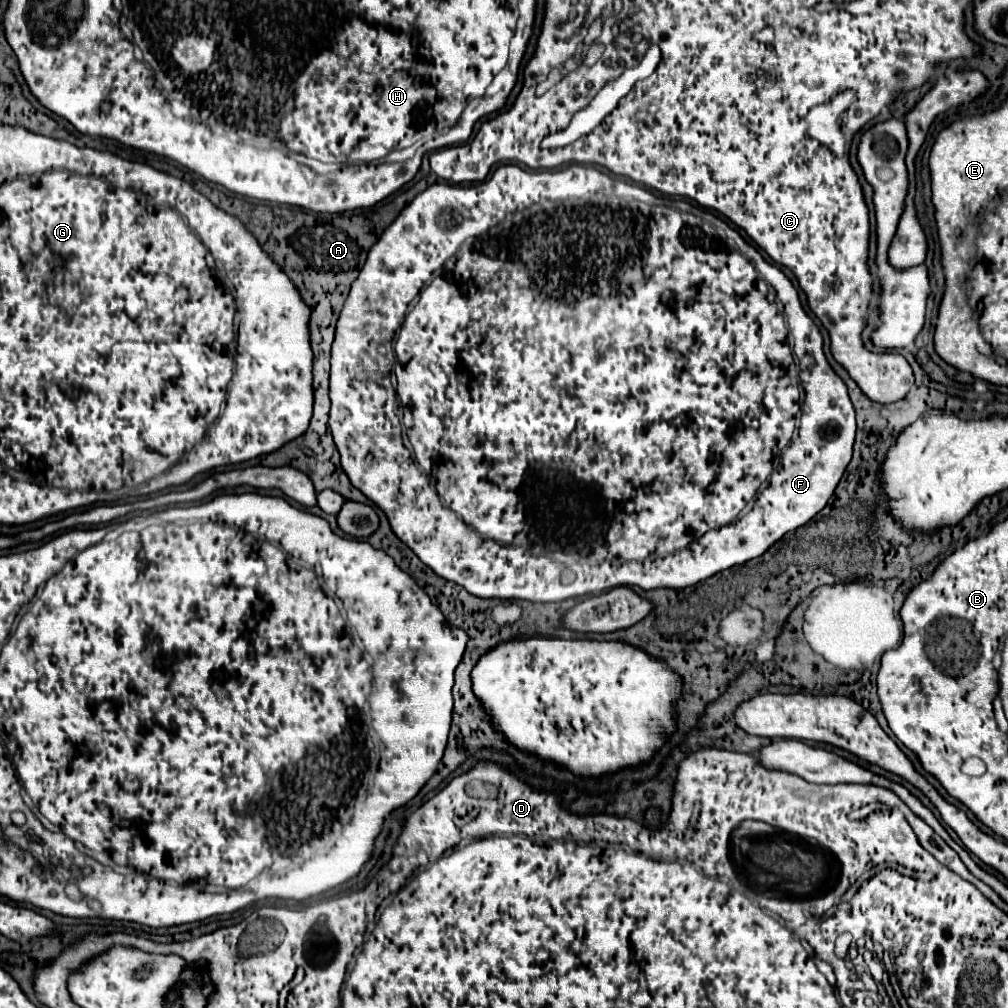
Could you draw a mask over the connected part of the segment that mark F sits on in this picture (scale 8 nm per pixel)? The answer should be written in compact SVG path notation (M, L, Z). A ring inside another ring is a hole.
M503 164L494 170L494 174L486 182L470 184L470 186L452 186L452 184L432 184L428 190L418 194L402 212L400 216L384 230L384 234L378 238L378 242L370 248L370 254L366 258L364 268L360 270L358 278L352 282L352 290L344 302L344 308L340 312L340 318L336 322L336 338L332 344L330 354L330 408L329 428L334 436L334 444L340 452L340 464L350 478L352 486L358 488L368 500L372 500L388 518L392 532L428 566L434 570L434 574L442 576L444 580L450 580L462 588L466 588L472 596L478 598L498 598L498 600L530 600L530 602L562 602L566 598L578 598L586 594L598 594L606 592L608 588L616 586L638 586L642 590L656 590L656 588L686 588L696 582L702 582L716 572L722 572L726 568L744 564L752 558L762 556L774 542L778 542L786 532L796 530L804 524L808 524L830 500L834 494L850 458L853 454L854 436L856 436L856 420L854 420L854 408L846 392L846 384L840 380L840 376L830 368L826 362L826 356L822 352L822 336L814 320L804 312L796 288L790 284L790 280L784 276L782 270L768 264L740 234L736 234L728 224L720 222L712 214L692 208L684 202L686 212L672 208L672 206L648 206L638 196L648 194L646 190L626 184L620 180L612 180L608 174L598 174L600 170L586 170L586 166L570 164L562 170L524 170L516 164ZM418 296L416 306L408 312L410 302ZM794 358L800 362L794 366ZM398 360L398 374L396 386L392 384L392 370ZM798 378L804 388L804 404L800 408L800 396L798 396ZM678 416L692 418L690 424L678 426ZM402 424L406 426L408 440L414 448L416 462L420 464L420 470L416 468L414 460L410 458L408 448L402 442Z

